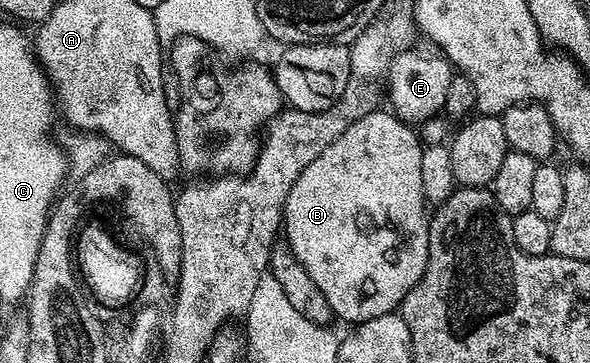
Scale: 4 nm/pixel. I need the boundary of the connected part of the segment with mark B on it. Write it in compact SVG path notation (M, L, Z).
M382 112L369 113L364 115L364 119L352 123L352 127L348 127L348 131L344 131L344 135L340 135L340 139L336 139L331 145L324 147L324 151L320 151L320 155L316 155L316 159L312 159L312 163L308 163L308 167L304 167L304 171L296 179L296 183L288 195L284 214L284 237L286 233L287 239L285 238L285 240L288 242L288 247L294 252L296 259L300 259L304 271L308 271L308 275L312 275L312 283L316 283L316 287L320 287L320 291L324 291L324 299L328 299L335 318L343 317L346 321L354 321L353 323L361 323L368 319L376 319L376 315L395 312L408 295L408 291L412 291L412 287L416 287L416 283L420 283L428 263L430 217L428 209L426 213L428 202L424 195L424 187L420 187L420 155L424 145L423 142L418 142L418 137L414 134L417 132L407 122L394 116L393 112Z

